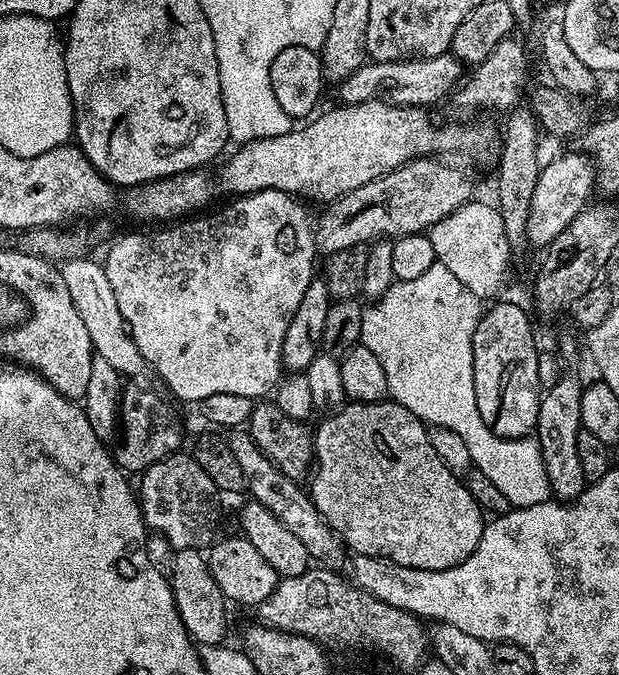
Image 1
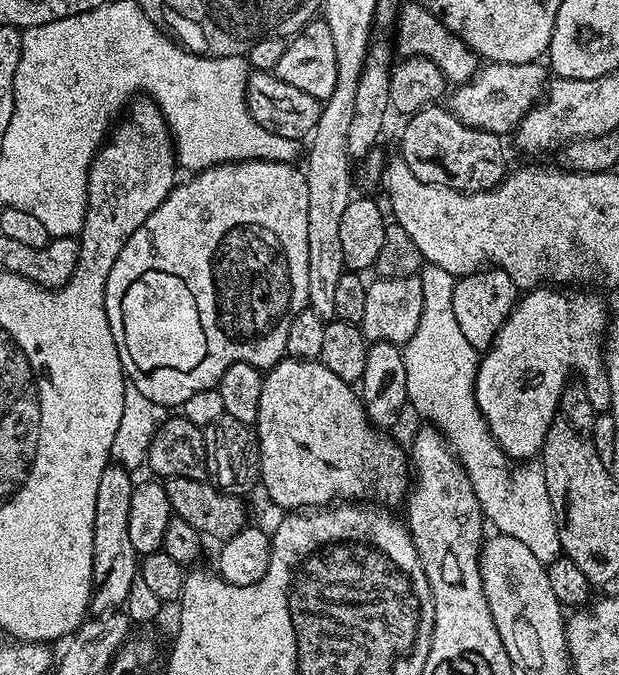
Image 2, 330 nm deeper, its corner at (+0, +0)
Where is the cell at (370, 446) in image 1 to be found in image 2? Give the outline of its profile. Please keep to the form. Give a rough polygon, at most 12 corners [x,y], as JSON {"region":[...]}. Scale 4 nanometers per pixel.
{"region":[[319,360],[263,373],[262,492],[392,506],[410,456]]}

